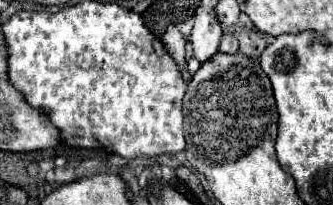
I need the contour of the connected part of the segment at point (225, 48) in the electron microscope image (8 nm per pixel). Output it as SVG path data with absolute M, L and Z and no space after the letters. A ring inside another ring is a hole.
M224 33L220 41L220 53L236 53L238 51L238 41L232 33Z

